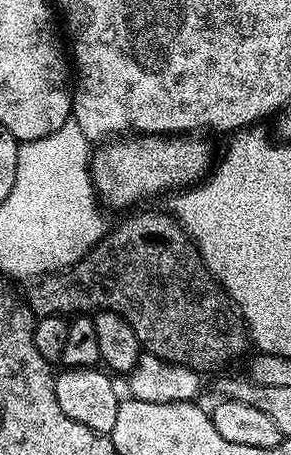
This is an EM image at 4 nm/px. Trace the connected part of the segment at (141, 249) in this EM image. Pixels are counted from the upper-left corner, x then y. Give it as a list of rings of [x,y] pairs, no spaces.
[[[151,210],[148,214],[125,219],[116,230],[115,227],[108,229],[107,235],[81,261],[57,274],[44,274],[28,286],[31,287],[25,293],[26,304],[39,318],[111,310],[137,332],[139,345],[146,353],[190,370],[206,372],[227,366],[239,357],[242,359],[249,350],[249,335],[238,308],[208,272],[191,235],[167,212]]]

